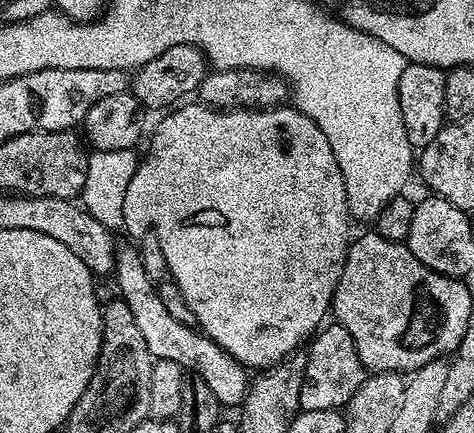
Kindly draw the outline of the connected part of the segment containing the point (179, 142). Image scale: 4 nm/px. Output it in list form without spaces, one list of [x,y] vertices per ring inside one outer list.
[[[186,102],[166,115],[170,114],[159,122],[154,141],[150,144],[150,153],[141,157],[136,174],[132,174],[132,182],[128,182],[126,199],[130,201],[130,211],[134,213],[134,220],[142,221],[143,225],[149,226],[159,236],[160,248],[167,259],[169,279],[180,286],[192,314],[196,314],[197,327],[247,369],[269,368],[290,353],[299,351],[319,331],[320,325],[327,319],[325,316],[331,311],[334,288],[338,285],[346,261],[346,249],[352,243],[352,217],[344,174],[336,162],[336,154],[332,154],[332,146],[328,146],[328,138],[324,138],[324,130],[320,130],[312,118],[293,106],[219,112],[217,108],[207,108],[201,102]]]

